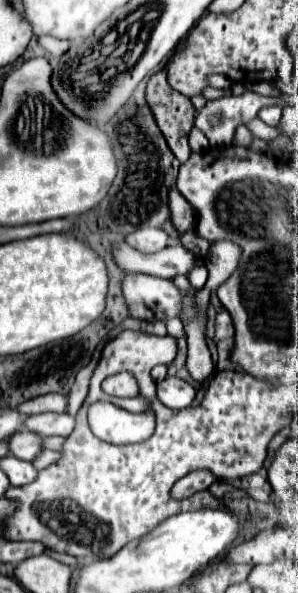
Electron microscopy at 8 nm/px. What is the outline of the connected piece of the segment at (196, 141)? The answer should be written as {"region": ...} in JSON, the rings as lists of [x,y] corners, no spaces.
{"region":[[[192,126],[192,130],[190,130],[190,146],[192,146],[194,152],[204,152],[204,150],[208,150],[208,138],[206,138],[204,132],[198,130],[196,126]]]}

